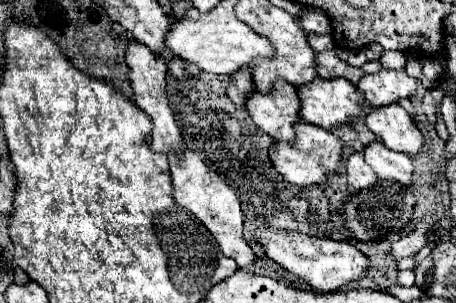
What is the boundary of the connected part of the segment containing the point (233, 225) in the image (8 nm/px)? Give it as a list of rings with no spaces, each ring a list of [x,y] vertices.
[[[182,150],[182,152],[172,152],[168,154],[168,164],[170,164],[170,176],[172,176],[172,196],[174,200],[188,208],[216,238],[220,250],[234,258],[238,268],[248,268],[252,266],[258,258],[254,256],[252,248],[246,244],[242,228],[244,228],[244,214],[240,210],[240,200],[236,192],[220,180],[220,176],[192,150]]]

